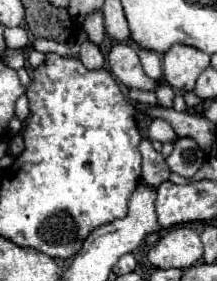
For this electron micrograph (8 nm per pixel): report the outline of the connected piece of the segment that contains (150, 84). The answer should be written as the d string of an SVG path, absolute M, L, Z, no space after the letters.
M119 42L111 48L109 52L109 66L113 76L123 82L127 88L137 88L137 90L157 90L159 82L155 82L153 78L149 78L139 62L137 56L137 46L129 44L129 42Z

